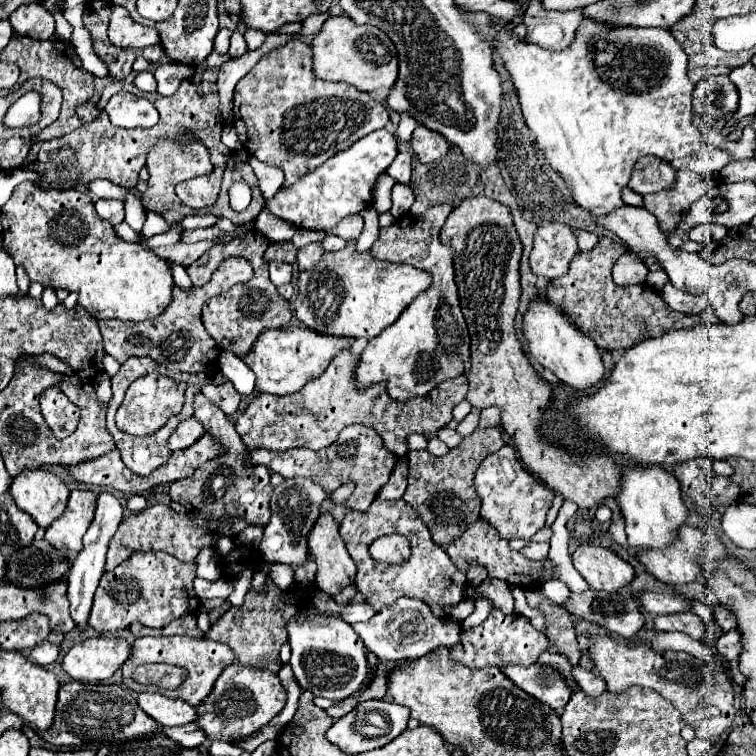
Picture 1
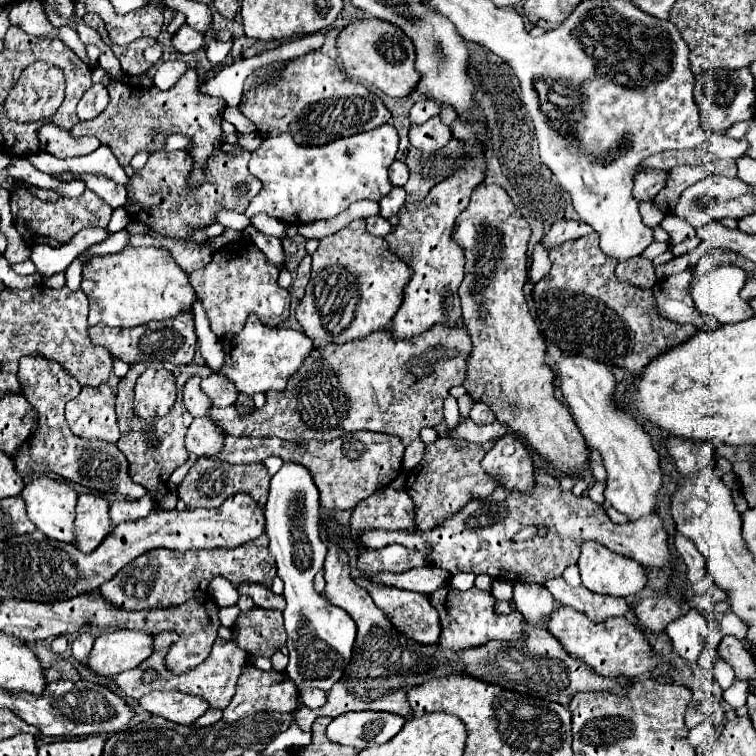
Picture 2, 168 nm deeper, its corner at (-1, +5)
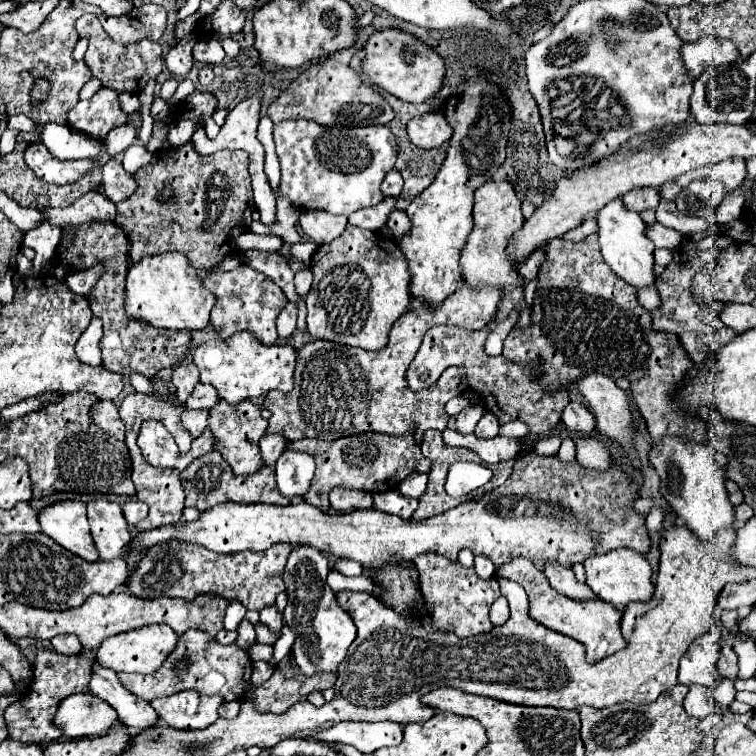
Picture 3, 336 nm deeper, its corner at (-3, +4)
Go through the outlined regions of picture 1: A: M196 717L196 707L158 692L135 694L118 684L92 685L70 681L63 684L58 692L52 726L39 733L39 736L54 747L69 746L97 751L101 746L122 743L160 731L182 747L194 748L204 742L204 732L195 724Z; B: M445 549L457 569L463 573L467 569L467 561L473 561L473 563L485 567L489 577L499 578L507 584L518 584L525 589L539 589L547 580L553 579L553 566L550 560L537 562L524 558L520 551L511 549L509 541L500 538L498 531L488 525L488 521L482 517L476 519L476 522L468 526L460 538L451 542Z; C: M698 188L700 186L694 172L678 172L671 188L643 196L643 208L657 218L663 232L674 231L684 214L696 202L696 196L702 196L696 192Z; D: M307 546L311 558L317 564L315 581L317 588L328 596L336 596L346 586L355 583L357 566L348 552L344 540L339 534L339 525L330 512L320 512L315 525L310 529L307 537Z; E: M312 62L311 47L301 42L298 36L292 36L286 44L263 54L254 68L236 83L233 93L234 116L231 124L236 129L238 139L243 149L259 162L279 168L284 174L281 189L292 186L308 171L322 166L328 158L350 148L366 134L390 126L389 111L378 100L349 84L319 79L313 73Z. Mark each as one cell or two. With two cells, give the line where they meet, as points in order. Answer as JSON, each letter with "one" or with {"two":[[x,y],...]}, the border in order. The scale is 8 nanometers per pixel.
{"A":{"two":[[137,694],[137,705],[161,726],[179,726],[191,721],[194,722]]},"B":"one","C":"one","D":"one","E":"one"}

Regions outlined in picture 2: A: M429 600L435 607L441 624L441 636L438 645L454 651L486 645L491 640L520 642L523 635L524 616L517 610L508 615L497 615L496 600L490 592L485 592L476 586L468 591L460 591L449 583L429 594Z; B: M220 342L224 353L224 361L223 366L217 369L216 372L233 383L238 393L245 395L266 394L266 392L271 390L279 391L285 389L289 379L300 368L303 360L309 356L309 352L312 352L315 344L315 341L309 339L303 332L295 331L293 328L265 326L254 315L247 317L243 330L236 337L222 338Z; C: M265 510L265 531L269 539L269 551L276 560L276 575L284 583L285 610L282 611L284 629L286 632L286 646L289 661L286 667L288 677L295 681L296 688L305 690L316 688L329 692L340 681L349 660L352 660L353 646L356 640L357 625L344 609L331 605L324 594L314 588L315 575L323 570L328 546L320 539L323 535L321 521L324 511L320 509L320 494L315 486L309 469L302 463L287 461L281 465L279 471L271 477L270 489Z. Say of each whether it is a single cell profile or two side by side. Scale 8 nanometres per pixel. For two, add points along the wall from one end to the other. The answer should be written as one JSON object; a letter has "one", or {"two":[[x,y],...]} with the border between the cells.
{"A":"one","B":"one","C":"one"}

